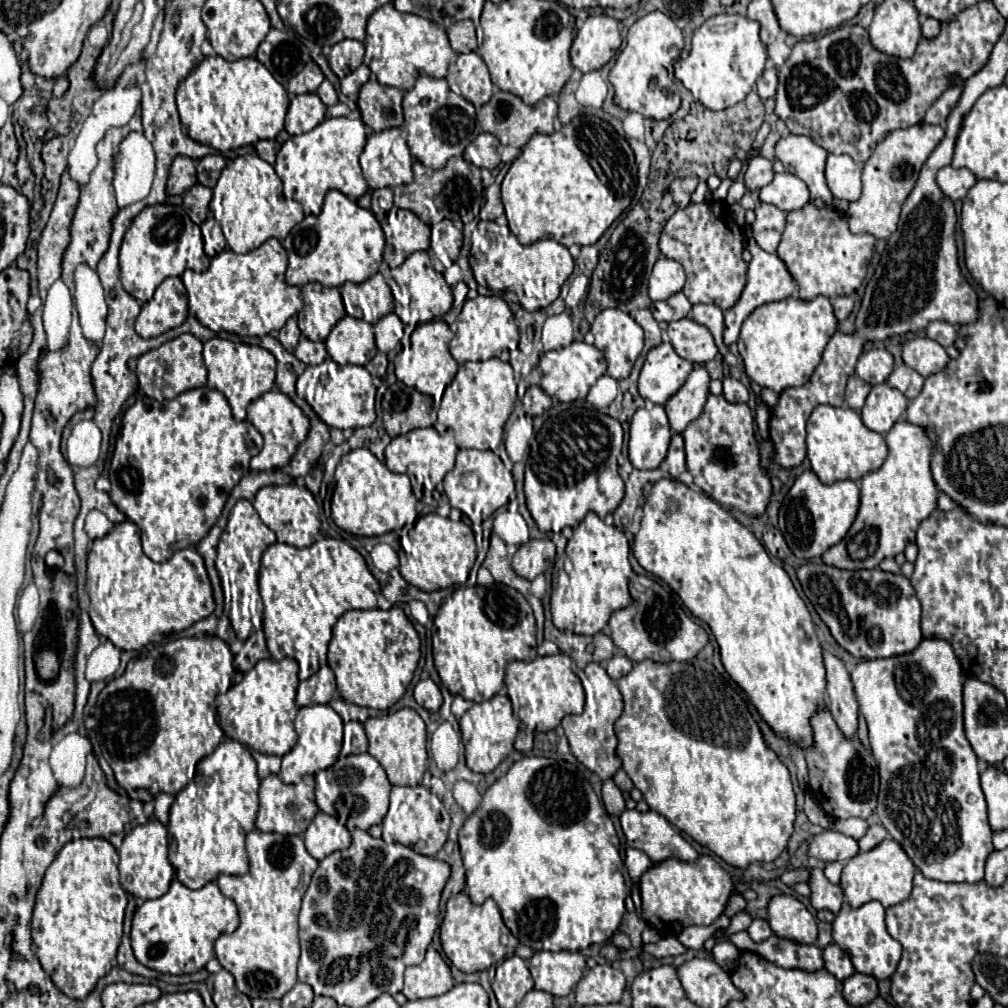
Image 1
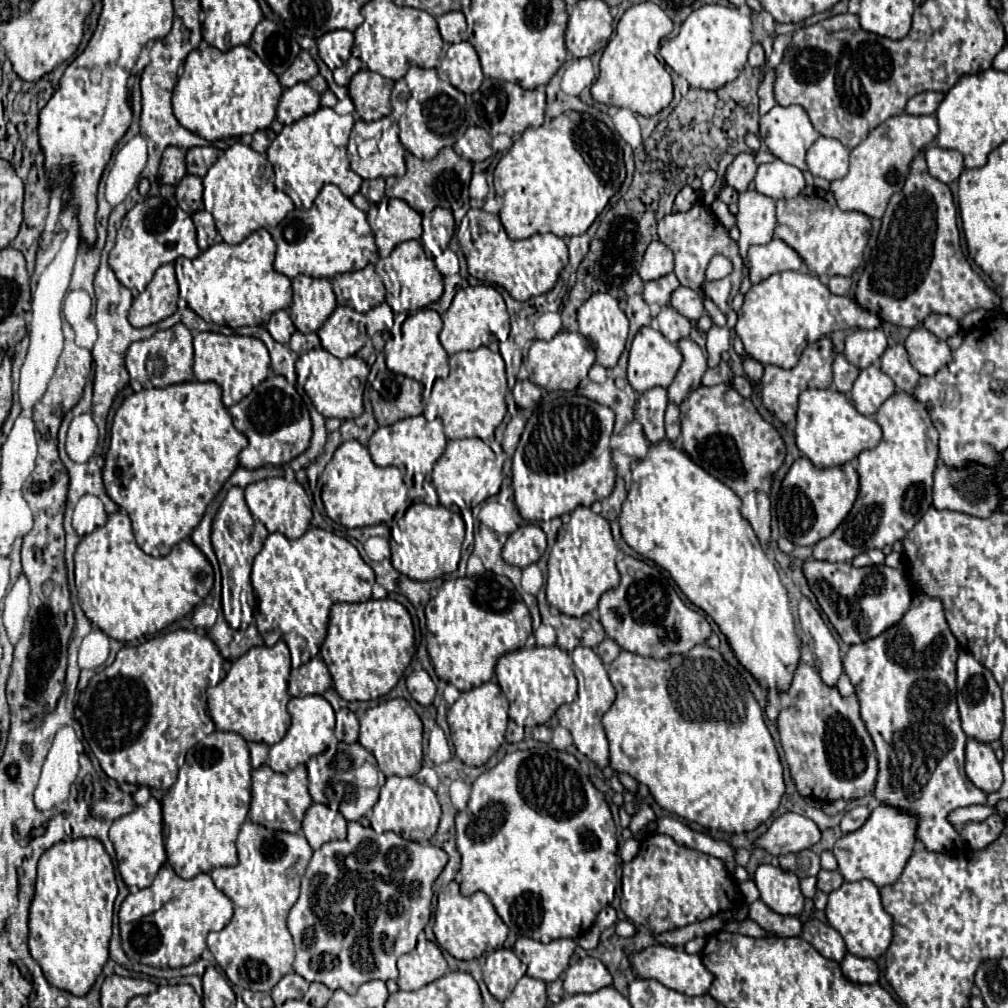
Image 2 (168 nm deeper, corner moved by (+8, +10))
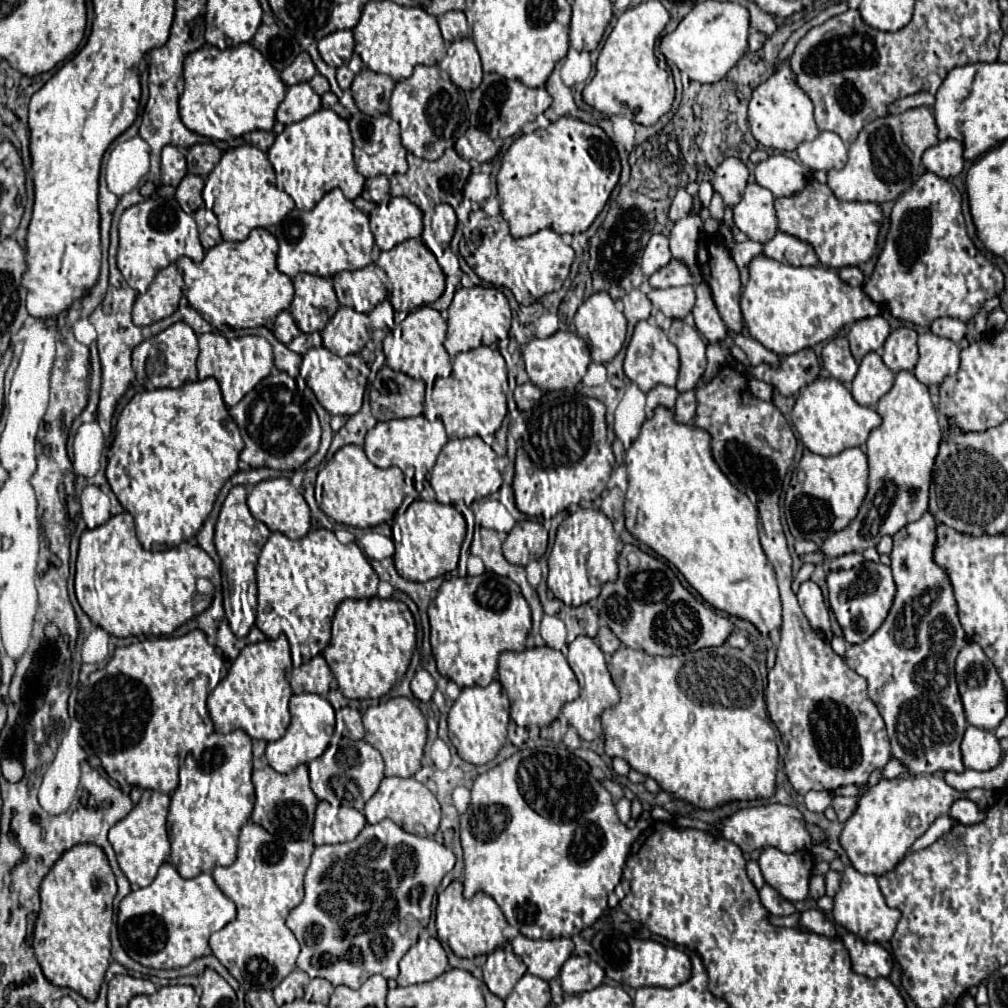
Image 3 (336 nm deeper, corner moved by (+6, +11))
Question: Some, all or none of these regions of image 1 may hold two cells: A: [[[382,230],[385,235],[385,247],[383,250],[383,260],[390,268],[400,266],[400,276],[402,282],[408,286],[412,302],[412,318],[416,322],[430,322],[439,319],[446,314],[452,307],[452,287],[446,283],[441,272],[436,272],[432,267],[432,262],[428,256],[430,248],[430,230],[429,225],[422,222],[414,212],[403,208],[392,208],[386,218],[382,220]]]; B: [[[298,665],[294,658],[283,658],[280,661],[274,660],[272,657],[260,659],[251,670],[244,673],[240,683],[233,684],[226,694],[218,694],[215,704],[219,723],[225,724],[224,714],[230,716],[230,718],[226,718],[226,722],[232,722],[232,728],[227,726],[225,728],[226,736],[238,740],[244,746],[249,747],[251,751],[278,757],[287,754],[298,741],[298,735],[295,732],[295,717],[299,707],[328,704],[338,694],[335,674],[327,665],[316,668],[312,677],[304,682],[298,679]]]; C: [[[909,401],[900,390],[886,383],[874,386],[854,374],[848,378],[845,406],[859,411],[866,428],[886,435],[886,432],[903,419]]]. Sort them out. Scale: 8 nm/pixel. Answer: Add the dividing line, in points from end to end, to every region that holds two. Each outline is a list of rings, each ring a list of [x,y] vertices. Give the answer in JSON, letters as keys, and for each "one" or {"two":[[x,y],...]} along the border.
{"A":{"two":[[425,251],[413,252],[399,265]]},"B":{"two":[[299,681],[294,699],[299,706]]},"C":{"two":[[872,386],[865,397],[863,406],[858,410]]}}

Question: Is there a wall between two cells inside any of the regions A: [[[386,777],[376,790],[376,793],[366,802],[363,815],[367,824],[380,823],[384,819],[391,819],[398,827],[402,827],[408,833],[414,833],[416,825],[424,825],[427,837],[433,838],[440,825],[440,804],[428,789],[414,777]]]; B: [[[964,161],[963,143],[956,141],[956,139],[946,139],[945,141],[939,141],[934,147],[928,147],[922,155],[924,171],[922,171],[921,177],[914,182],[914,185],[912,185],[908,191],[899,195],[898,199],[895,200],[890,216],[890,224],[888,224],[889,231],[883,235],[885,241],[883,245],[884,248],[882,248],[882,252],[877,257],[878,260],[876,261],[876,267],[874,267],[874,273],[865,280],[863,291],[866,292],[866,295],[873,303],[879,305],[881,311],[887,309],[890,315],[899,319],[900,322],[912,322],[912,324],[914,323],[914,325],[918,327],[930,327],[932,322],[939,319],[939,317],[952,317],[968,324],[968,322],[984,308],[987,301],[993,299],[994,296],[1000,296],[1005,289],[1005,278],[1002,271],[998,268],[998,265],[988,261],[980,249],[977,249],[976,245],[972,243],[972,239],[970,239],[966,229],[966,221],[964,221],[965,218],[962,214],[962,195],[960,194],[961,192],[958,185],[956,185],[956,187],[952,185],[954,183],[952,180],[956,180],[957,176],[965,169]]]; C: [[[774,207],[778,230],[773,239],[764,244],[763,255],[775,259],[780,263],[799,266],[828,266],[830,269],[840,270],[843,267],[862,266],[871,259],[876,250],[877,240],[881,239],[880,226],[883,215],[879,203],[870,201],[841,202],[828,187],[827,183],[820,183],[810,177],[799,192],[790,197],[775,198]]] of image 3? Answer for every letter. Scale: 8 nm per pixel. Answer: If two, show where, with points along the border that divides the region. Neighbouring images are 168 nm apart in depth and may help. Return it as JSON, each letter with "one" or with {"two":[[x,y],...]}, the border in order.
{"A":"one","B":{"two":[[924,171],[933,172],[951,180]]},"C":{"two":[[778,230],[805,240],[813,248],[820,264]]}}

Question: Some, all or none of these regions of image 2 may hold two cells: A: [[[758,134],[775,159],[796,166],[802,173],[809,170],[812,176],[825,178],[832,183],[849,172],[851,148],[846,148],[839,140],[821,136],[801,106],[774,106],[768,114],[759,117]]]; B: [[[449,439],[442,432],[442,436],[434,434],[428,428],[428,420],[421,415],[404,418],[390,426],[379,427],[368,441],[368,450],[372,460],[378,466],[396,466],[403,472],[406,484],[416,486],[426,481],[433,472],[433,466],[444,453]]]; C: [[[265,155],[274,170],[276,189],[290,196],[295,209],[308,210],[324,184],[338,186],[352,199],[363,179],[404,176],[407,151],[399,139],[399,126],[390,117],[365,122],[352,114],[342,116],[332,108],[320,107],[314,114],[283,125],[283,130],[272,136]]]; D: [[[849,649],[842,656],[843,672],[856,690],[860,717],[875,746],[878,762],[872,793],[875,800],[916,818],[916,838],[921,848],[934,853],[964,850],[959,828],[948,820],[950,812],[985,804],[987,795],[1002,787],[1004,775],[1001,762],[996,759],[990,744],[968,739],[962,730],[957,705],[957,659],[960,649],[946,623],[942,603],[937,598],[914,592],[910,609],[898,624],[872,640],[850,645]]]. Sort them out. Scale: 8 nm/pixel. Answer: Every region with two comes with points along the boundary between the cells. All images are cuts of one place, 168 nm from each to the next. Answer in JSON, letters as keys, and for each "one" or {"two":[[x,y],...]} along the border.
{"A":{"two":[[820,135],[809,146],[805,154],[805,163],[808,169]]},"B":"one","C":{"two":[[356,118],[348,136],[346,152],[349,157],[349,165],[363,178]]},"D":{"two":[[969,739],[965,743],[964,751],[965,775],[987,794]]}}

